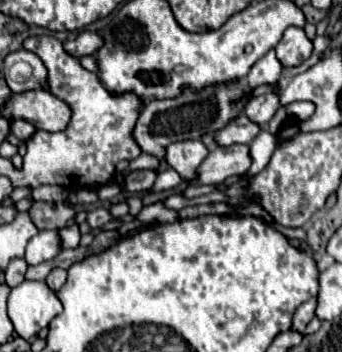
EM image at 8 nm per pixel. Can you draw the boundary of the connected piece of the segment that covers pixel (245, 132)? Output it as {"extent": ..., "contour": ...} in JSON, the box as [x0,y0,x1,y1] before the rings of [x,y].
{"extent":[213,112,261,146],"contour":[[[243,112],[229,122],[229,126],[223,126],[221,130],[217,130],[217,134],[213,134],[217,146],[231,146],[231,144],[249,144],[257,132],[261,130],[259,124],[251,122]]]}

